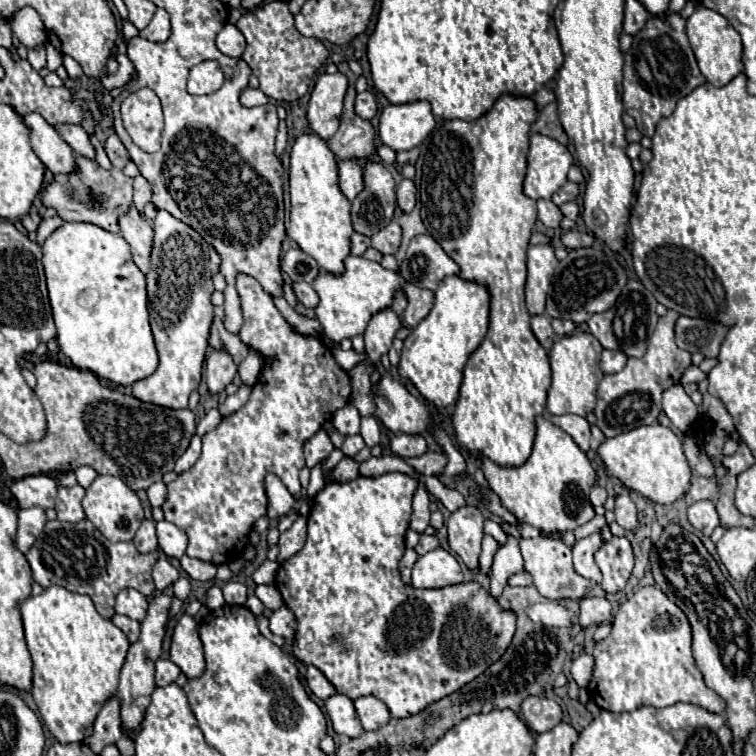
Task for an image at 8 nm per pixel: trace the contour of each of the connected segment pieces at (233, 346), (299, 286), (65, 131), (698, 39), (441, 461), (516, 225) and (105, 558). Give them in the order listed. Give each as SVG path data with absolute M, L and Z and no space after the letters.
M216 307L214 309L214 323L210 329L210 347L216 351L226 351L230 353L230 357L234 359L236 365L240 365L244 361L244 357L248 355L248 347L224 327L224 307Z
M294 283L294 293L296 293L296 299L304 305L304 307L316 307L316 303L318 303L318 295L316 295L316 291L312 289L312 285L310 283Z
M56 127L60 137L82 157L86 159L96 159L96 149L94 145L90 143L90 135L86 135L86 131L82 127Z
M698 7L686 21L686 31L688 31L688 39L692 45L692 51L698 59L700 71L706 77L708 83L712 83L714 87L722 87L726 83L730 83L736 75L740 75L744 71L742 65L742 41L738 31L728 23L726 17L722 17L720 13L706 9L706 7Z
M426 451L426 455L420 455L418 459L406 459L408 465L416 467L416 471L424 473L424 475L444 475L444 467L448 463L446 453L432 453Z
M502 95L492 111L476 121L446 121L432 133L420 185L422 221L428 233L434 235L434 239L446 247L450 259L460 265L460 279L476 281L490 293L488 333L464 367L464 381L452 415L456 439L464 449L476 451L506 467L518 467L528 459L536 431L534 417L544 413L550 387L548 355L530 329L530 313L524 303L526 249L536 223L536 201L522 193L522 183L526 175L528 135L534 119L536 103L532 99Z
M88 519L78 523L62 523L62 521L48 521L44 531L38 535L36 543L28 549L26 559L32 567L34 581L42 587L60 585L68 591L88 595L96 611L104 619L114 617L114 603L118 591L132 587L142 595L152 595L156 591L152 579L152 567L158 559L158 551L138 553L132 541L108 541Z

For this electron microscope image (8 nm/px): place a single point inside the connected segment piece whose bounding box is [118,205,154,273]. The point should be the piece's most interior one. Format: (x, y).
(134, 228)

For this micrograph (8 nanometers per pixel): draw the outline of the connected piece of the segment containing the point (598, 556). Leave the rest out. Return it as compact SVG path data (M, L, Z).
M612 537L610 541L604 541L594 553L594 563L602 571L600 587L606 593L622 591L634 569L634 553L630 541L626 537Z

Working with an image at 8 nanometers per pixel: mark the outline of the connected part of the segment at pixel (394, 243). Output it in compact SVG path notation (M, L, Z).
M392 221L382 231L378 231L378 235L372 237L372 247L378 249L382 255L394 255L400 247L400 239L402 239L400 225Z

